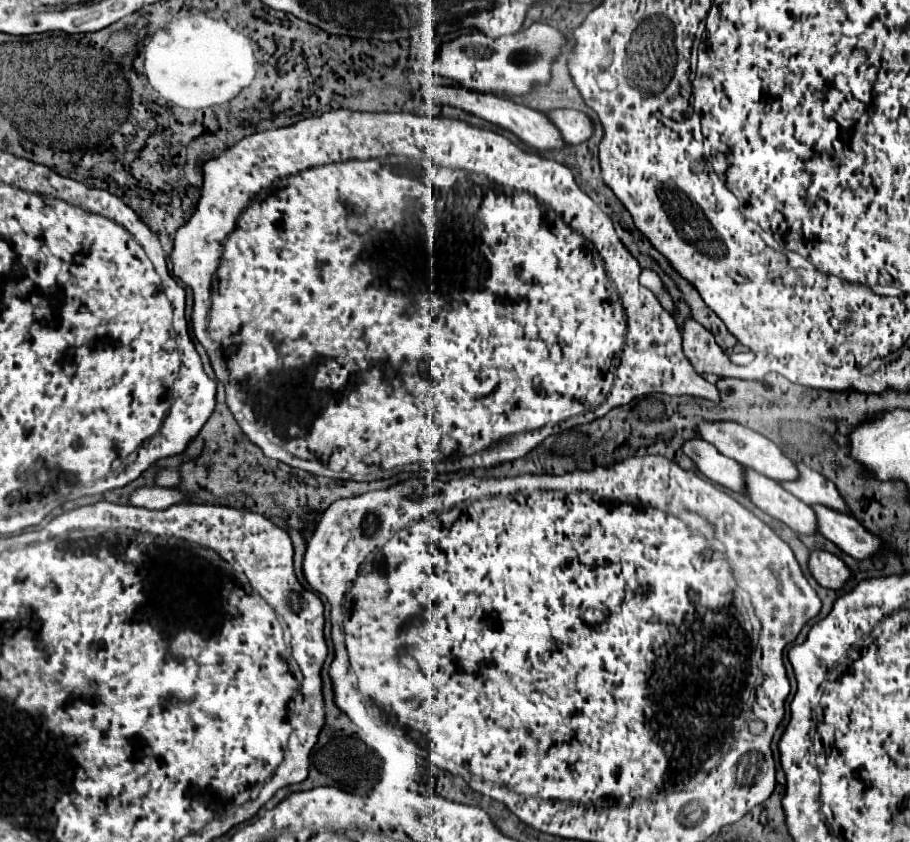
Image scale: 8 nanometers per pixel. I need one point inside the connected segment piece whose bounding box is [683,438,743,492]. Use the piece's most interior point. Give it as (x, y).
(711, 463)

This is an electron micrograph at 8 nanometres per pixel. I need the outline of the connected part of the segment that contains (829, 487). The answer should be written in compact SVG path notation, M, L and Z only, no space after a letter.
M795 462L795 466L799 470L799 478L793 482L781 482L783 488L787 488L793 496L797 496L805 504L823 504L833 510L847 512L847 506L843 498L839 498L839 492L835 490L835 484L831 480L819 476L803 462Z

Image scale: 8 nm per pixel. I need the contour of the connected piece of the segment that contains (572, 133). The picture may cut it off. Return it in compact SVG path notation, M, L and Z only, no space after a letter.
M551 110L547 112L551 122L559 124L559 130L563 134L563 140L567 144L581 144L591 138L595 132L593 120L579 110Z

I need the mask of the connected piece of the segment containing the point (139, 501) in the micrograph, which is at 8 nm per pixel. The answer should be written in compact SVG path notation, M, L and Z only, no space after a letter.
M139 488L131 494L131 502L133 506L143 506L143 508L151 508L151 510L163 510L169 508L173 504L183 502L183 494L179 494L177 490L169 490L169 488Z

